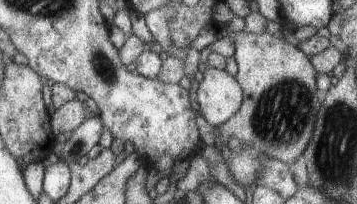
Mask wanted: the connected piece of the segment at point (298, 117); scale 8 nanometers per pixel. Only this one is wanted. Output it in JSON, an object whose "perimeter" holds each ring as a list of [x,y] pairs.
{"perimeter":[[[213,23],[203,28],[188,47],[200,51],[208,41],[221,36],[231,37],[237,72],[234,78],[242,89],[240,108],[216,126],[219,144],[234,137],[249,143],[265,156],[283,163],[293,163],[310,140],[313,124],[320,106],[320,95],[315,88],[316,71],[310,58],[283,38],[263,32],[261,35],[245,32],[227,32],[226,24]]]}

